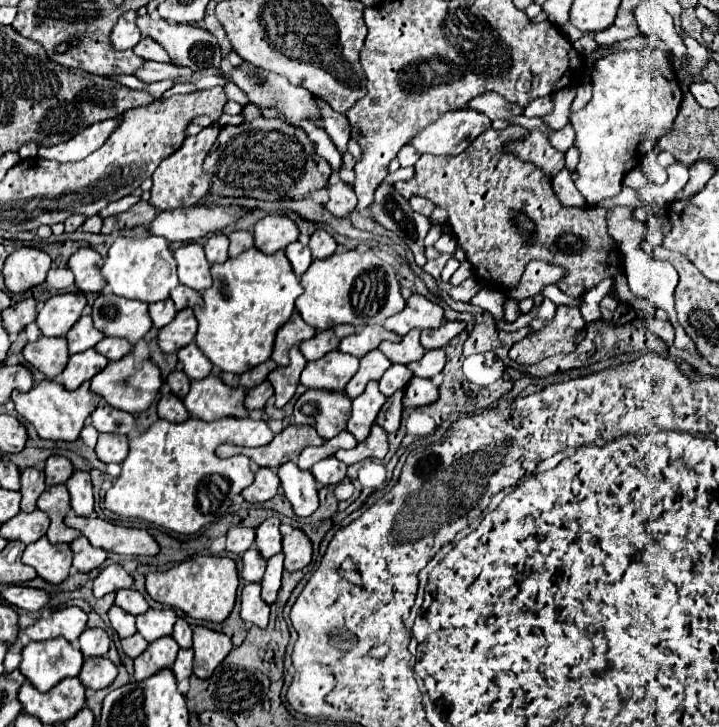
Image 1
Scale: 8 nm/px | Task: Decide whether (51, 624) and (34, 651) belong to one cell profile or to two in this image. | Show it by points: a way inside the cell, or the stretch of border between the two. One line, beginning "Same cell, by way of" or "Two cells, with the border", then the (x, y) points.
Two cells, with the border (31, 641), (44, 642), (45, 640), (50, 640), (51, 638), (58, 638), (59, 636), (62, 636), (63, 638), (65, 638), (65, 640), (77, 644)

